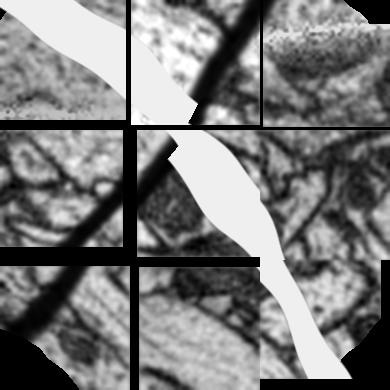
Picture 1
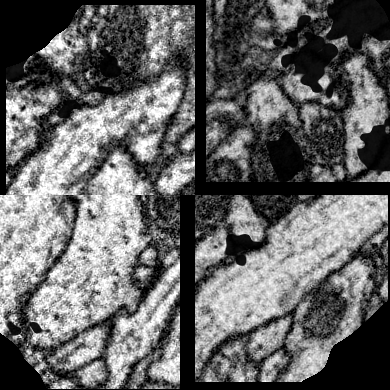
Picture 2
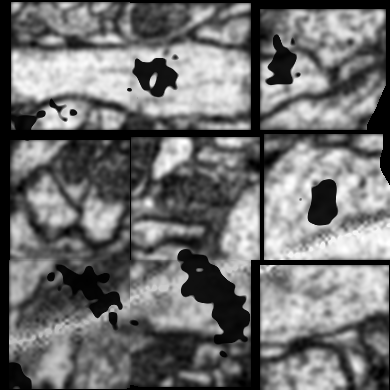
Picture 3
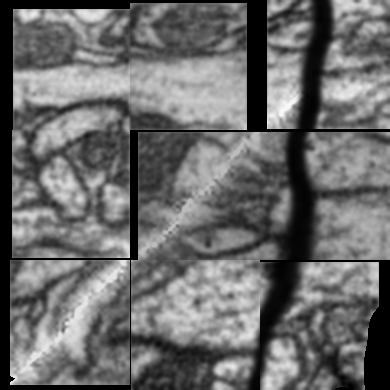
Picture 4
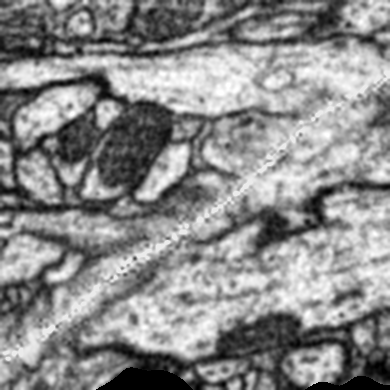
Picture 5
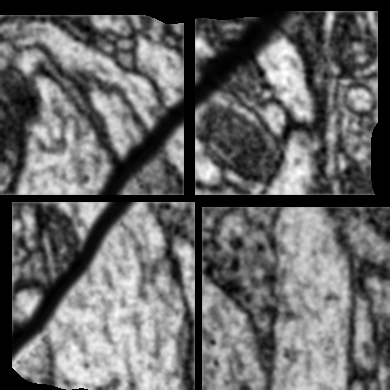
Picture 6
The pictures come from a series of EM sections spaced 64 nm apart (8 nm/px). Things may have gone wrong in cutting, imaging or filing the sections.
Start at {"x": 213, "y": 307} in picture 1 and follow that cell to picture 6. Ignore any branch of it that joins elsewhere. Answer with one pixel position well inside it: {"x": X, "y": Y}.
{"x": 274, "y": 119}

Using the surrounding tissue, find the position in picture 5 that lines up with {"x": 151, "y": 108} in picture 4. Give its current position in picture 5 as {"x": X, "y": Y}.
{"x": 141, "y": 102}

